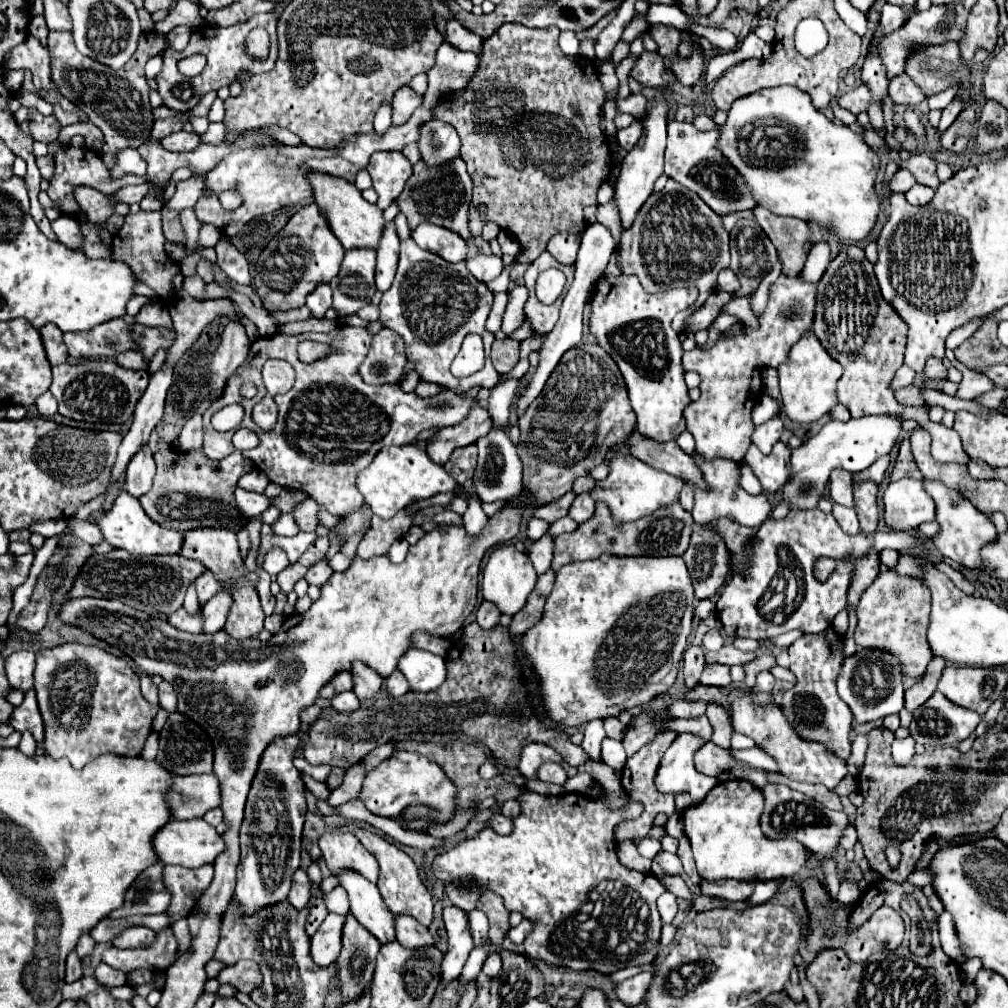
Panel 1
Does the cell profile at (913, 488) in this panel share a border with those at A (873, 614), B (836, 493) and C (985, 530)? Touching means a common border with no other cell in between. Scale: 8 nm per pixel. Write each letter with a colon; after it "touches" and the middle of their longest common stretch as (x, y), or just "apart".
A: apart
B: apart
C: touches (931, 498)

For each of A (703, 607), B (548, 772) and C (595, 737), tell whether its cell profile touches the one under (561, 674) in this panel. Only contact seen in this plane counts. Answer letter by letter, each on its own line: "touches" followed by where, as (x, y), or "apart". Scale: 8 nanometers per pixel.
A: touches (694, 610)
B: apart
C: touches (593, 719)

